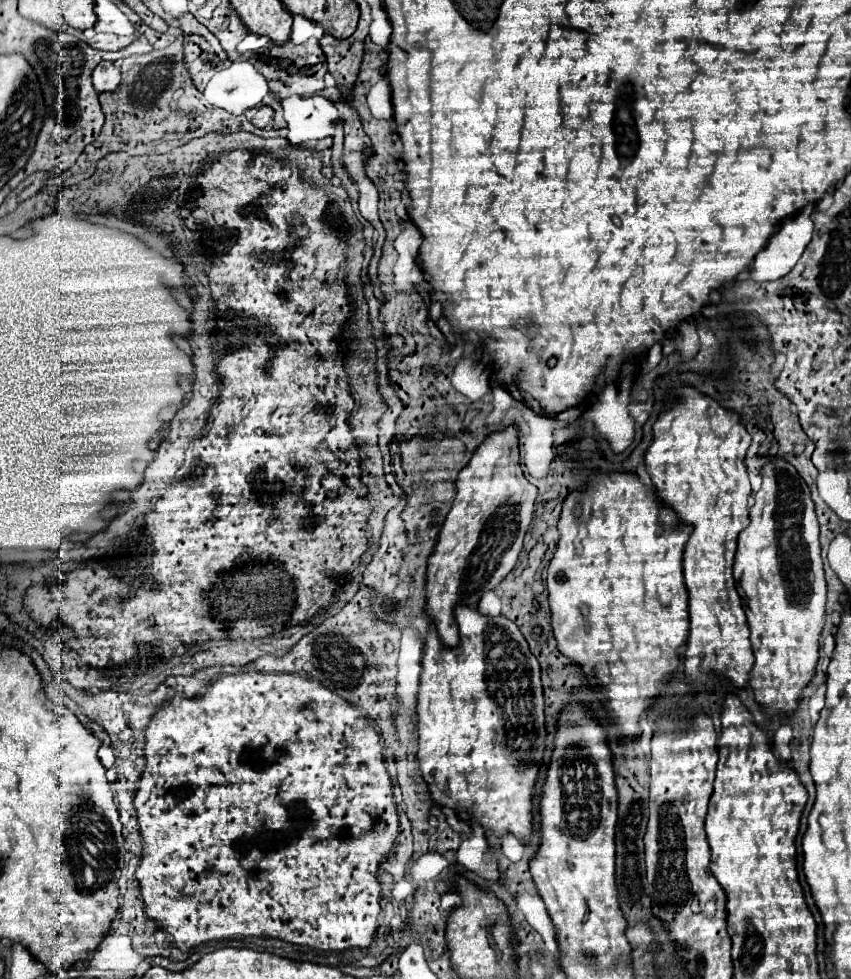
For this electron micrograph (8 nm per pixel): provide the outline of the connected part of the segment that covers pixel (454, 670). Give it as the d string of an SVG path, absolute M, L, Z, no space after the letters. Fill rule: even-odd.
M458 604L454 608L460 630L460 644L448 648L442 644L434 624L430 622L418 690L418 734L420 734L420 770L430 786L432 798L440 806L454 810L470 810L484 830L494 830L496 844L506 832L528 840L532 828L532 786L538 766L544 758L544 696L540 684L540 666L530 652L520 628L504 616L486 616L478 608Z

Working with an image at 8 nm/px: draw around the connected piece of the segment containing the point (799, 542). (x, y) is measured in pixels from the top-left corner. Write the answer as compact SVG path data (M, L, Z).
M768 460L762 468L762 488L754 496L754 506L750 508L750 524L740 532L738 552L734 558L734 580L736 590L742 596L744 612L750 626L750 642L754 650L754 666L750 672L750 686L754 690L756 702L764 706L766 714L790 714L796 710L796 702L802 696L802 688L814 676L818 662L818 638L824 626L824 604L826 604L826 582L820 558L820 524L816 520L814 502L810 490L788 464L788 460Z

